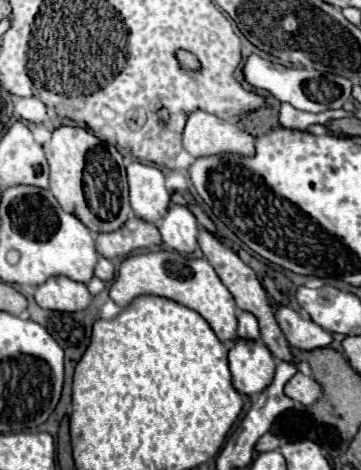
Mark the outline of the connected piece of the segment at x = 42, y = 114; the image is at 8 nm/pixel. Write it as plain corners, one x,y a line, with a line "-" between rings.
26,97
16,103
16,113
32,123
44,123
46,121
46,105
38,97

